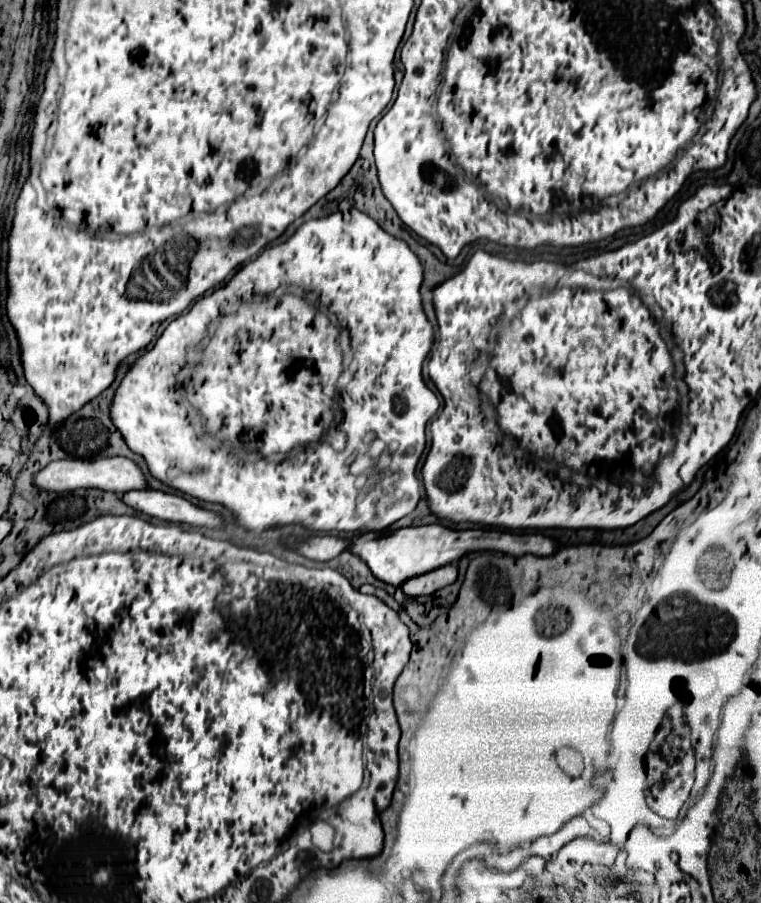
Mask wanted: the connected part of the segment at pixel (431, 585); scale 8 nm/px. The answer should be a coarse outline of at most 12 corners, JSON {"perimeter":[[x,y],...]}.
{"perimeter":[[458,563],[406,579],[400,585],[406,597],[432,595],[452,585]]}

